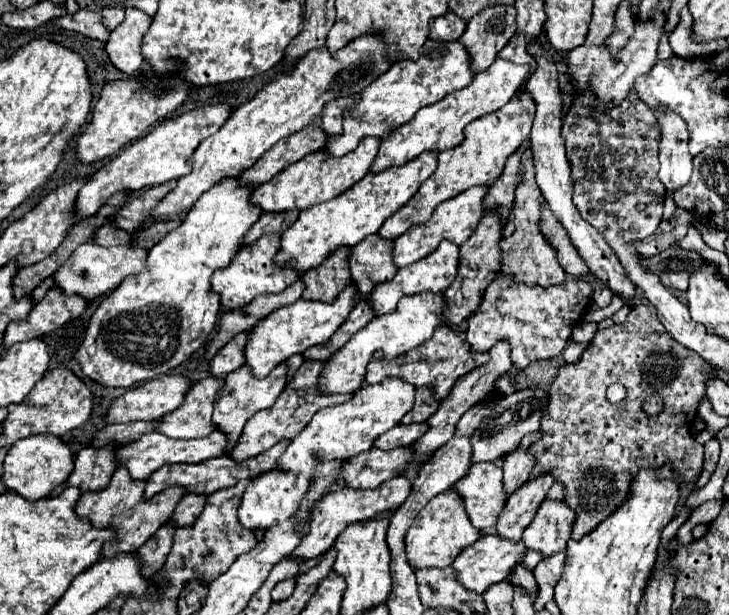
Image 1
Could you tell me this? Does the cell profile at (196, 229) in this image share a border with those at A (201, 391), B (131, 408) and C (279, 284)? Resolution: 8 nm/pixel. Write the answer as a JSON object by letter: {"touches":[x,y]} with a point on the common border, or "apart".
{"A":"apart","B":{"touches":[149,380]},"C":{"touches":[212,275]}}

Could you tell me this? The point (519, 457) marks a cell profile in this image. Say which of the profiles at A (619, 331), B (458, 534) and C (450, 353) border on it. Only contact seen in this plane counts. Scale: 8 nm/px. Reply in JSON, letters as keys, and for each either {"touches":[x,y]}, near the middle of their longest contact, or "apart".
{"A":{"touches":[534,462]},"B":"apart","C":"apart"}

